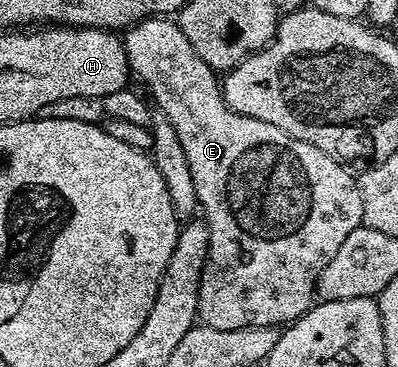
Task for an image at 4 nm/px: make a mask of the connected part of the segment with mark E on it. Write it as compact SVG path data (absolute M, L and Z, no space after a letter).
M152 16L148 20L141 20L139 24L135 24L124 32L124 43L126 53L128 54L128 62L130 63L131 73L135 77L142 79L142 84L147 88L145 91L152 97L153 103L156 105L157 111L162 112L166 116L168 122L172 124L172 129L176 130L176 135L180 138L180 144L184 148L185 157L188 160L188 168L191 170L192 181L195 183L196 198L198 199L198 208L204 217L204 223L208 230L208 252L206 254L206 265L202 271L200 278L200 290L198 291L198 320L207 328L215 328L216 330L240 330L241 328L256 328L258 326L286 326L291 322L299 320L301 316L312 307L312 301L315 299L314 284L318 281L320 270L324 270L324 266L328 266L328 262L332 262L336 250L340 250L340 246L344 242L344 238L348 238L348 234L352 234L352 230L363 227L362 223L362 195L360 194L360 186L356 179L355 173L341 160L334 160L328 154L324 154L324 150L320 150L316 146L312 146L308 142L304 142L300 138L292 138L292 134L288 134L284 130L280 130L280 126L272 126L272 122L260 122L260 118L248 118L244 114L234 112L226 106L226 99L222 97L222 85L219 77L216 75L215 69L208 66L208 62L204 62L204 58L200 58L200 54L196 54L196 50L192 50L192 42L188 42L188 38L184 38L184 30L180 30L180 26L173 19L163 18L160 16Z

